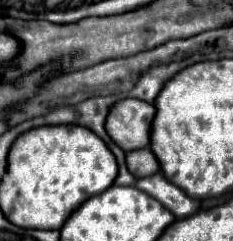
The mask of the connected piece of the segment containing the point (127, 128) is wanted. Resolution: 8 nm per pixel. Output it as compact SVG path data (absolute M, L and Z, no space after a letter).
M122 99L118 101L106 119L106 131L116 145L124 151L144 149L150 145L152 121L156 115L156 107L138 99Z

